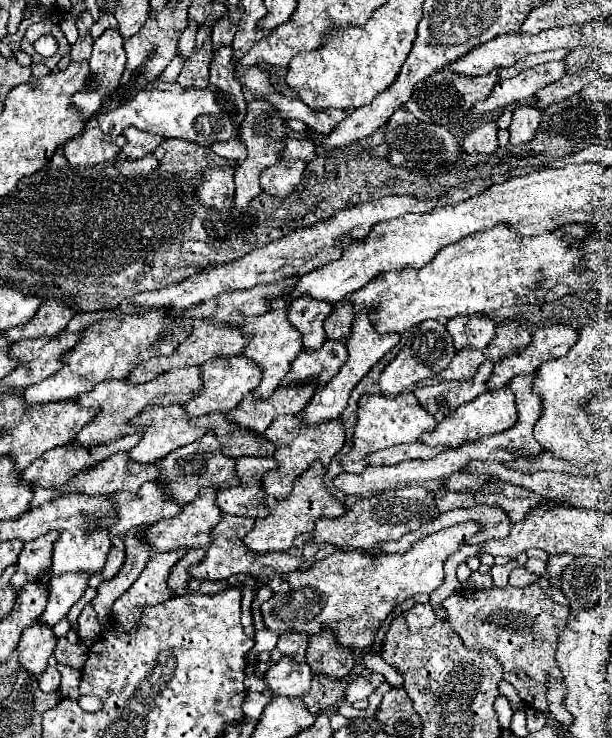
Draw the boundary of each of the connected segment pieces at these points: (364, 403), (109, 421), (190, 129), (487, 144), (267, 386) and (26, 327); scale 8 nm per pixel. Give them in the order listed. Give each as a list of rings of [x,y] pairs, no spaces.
[[[403,392],[395,398],[385,398],[381,394],[363,394],[359,400],[359,408],[357,408],[357,424],[353,430],[353,446],[351,450],[341,458],[341,468],[345,472],[351,474],[359,474],[365,470],[365,462],[363,458],[369,452],[381,450],[381,448],[389,448],[395,444],[407,444],[407,442],[417,442],[417,438],[425,432],[425,430],[433,430],[437,426],[435,418],[431,414],[427,414],[413,392]]]
[[[191,366],[191,368],[183,368],[183,370],[169,370],[165,374],[159,374],[155,380],[145,382],[145,384],[137,384],[137,386],[129,386],[125,380],[105,380],[101,384],[97,384],[97,388],[93,388],[91,392],[85,392],[83,396],[73,398],[73,402],[77,402],[81,408],[97,408],[97,416],[85,424],[85,428],[71,440],[69,448],[73,444],[81,444],[81,446],[93,446],[93,444],[105,444],[109,440],[117,440],[121,436],[133,434],[135,426],[127,424],[133,416],[137,416],[143,408],[147,406],[163,406],[163,404],[183,404],[189,398],[193,398],[193,392],[197,392],[201,388],[201,376],[199,376],[199,368]]]
[[[155,80],[137,94],[125,96],[117,108],[107,108],[105,112],[97,112],[97,124],[107,136],[113,138],[117,138],[125,128],[133,126],[165,138],[185,138],[201,146],[211,146],[213,142],[235,138],[235,128],[231,124],[231,118],[221,110],[215,94],[217,92],[211,86],[195,90]]]
[[[493,120],[473,124],[473,128],[465,134],[461,146],[467,154],[493,154],[497,150],[497,124]]]
[[[277,310],[277,312],[265,312],[261,316],[253,316],[247,318],[241,332],[245,332],[245,336],[251,338],[251,342],[247,344],[247,348],[243,350],[245,358],[249,358],[263,374],[259,386],[251,392],[253,398],[257,400],[267,400],[273,390],[281,384],[281,380],[285,378],[285,374],[289,372],[291,362],[295,360],[295,356],[303,350],[301,344],[301,334],[287,322],[287,312],[285,310]]]
[[[61,300],[43,302],[29,322],[1,332],[1,336],[9,338],[11,342],[25,340],[25,338],[35,340],[35,338],[45,338],[45,336],[53,338],[67,326],[71,318],[73,318],[73,310],[67,308]]]

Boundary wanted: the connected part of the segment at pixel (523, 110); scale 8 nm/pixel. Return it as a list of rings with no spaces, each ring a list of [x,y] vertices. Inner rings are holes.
[[[521,106],[513,112],[513,122],[509,126],[509,144],[517,146],[523,142],[531,142],[537,136],[537,128],[541,124],[541,112],[531,106]]]

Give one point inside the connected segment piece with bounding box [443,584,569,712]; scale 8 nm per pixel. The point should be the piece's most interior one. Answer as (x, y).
(480, 617)

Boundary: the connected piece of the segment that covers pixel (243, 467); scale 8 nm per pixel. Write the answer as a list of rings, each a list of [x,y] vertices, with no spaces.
[[[239,458],[235,460],[235,476],[239,478],[237,486],[231,486],[227,490],[217,492],[217,506],[227,516],[253,516],[261,518],[267,514],[267,508],[263,506],[263,494],[261,494],[261,474],[273,468],[275,462],[271,458]]]

